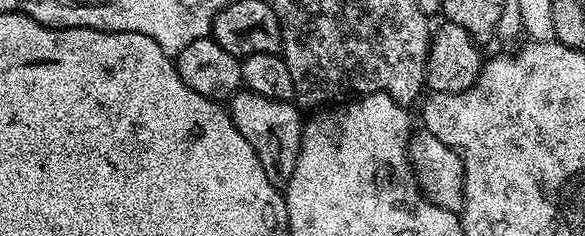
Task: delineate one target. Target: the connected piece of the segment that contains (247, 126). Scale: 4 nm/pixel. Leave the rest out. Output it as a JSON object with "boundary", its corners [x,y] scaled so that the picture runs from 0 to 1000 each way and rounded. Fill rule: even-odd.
{"boundary":[[[412,381],[393,428],[393,487],[400,534],[434,619],[434,653],[441,653],[441,686],[448,686],[448,720],[455,720],[455,754],[475,801],[492,792],[503,737],[503,703],[509,686],[513,606],[520,564],[515,462],[491,424],[463,424],[448,398],[434,398]]]}

